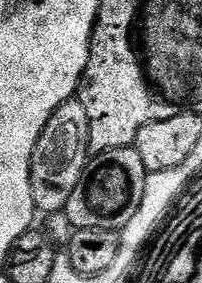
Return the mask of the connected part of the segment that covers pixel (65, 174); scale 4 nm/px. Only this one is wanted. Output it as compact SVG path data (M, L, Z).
M74 98L63 102L55 114L43 126L43 134L39 134L39 142L31 158L31 194L33 207L38 213L64 213L71 194L75 194L75 186L83 178L85 168L91 159L89 147L89 119L87 110L83 110L80 99Z

